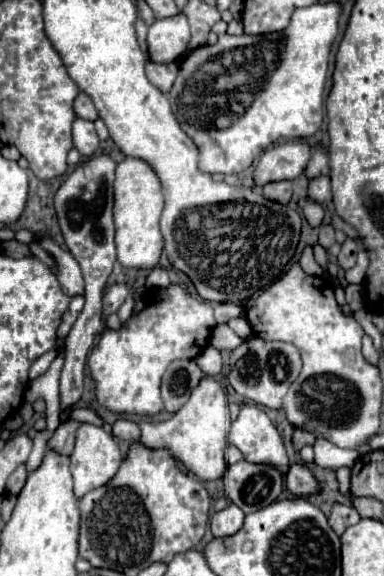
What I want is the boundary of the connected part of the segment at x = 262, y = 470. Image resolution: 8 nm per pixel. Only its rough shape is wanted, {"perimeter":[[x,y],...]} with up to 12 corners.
{"perimeter":[[239,460],[227,468],[225,496],[245,514],[283,492],[271,464]]}

